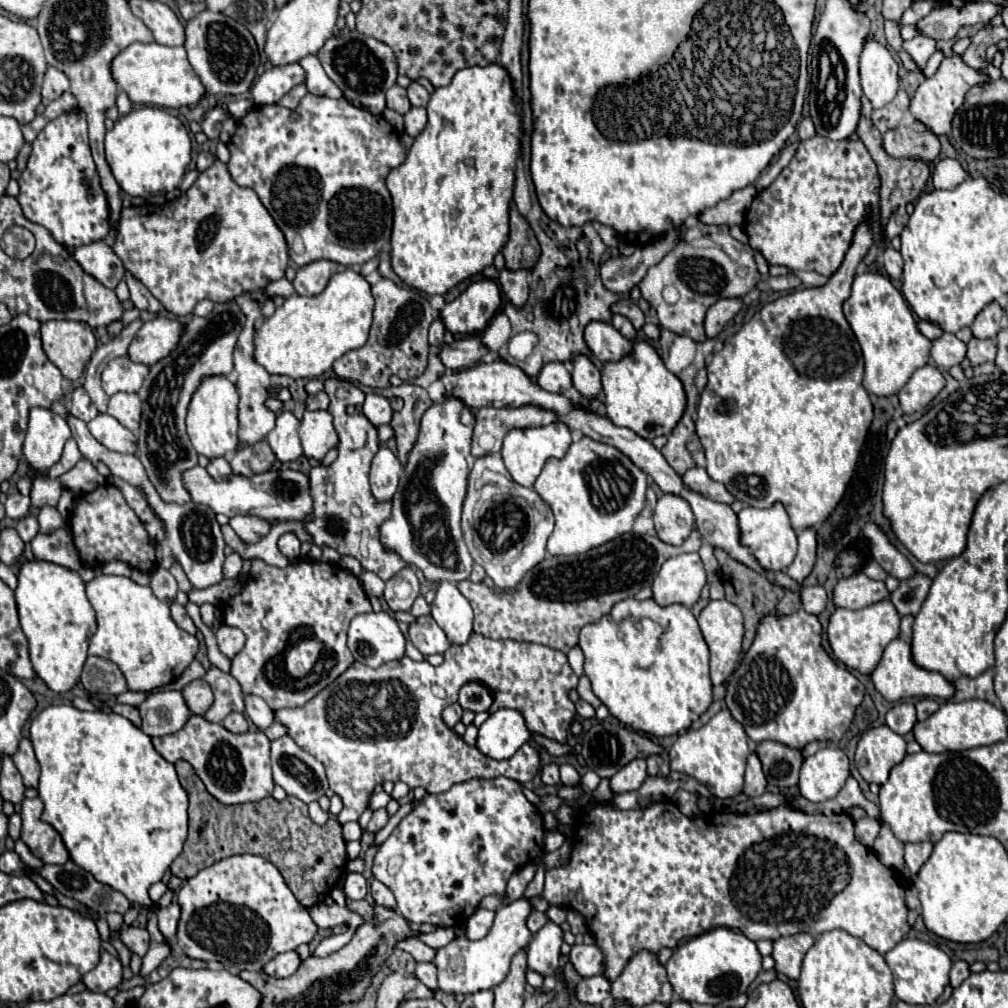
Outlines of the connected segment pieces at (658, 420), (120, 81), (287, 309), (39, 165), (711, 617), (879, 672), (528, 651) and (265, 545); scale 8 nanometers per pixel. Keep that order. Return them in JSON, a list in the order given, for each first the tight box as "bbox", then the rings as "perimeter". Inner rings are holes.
[{"bbox":[602,339,686,439],"perimeter":[[[634,339],[632,351],[620,361],[604,363],[602,387],[606,399],[606,415],[610,417],[610,421],[620,427],[632,429],[644,439],[670,435],[674,423],[678,423],[686,407],[686,395],[682,391],[680,379],[664,367],[664,361],[656,353],[656,349],[644,339]]]},{"bbox":[110,43,206,109],"perimeter":[[[132,43],[112,59],[110,71],[116,85],[128,93],[128,99],[134,105],[180,109],[198,105],[204,99],[206,89],[190,67],[184,47],[168,47],[160,43]]]},{"bbox":[254,267,374,379],"perimeter":[[[346,267],[328,279],[322,293],[312,297],[288,297],[272,317],[264,319],[254,337],[256,361],[270,371],[292,379],[310,379],[326,373],[332,363],[352,349],[360,349],[370,331],[374,311],[374,297],[370,283],[354,269]]]},{"bbox":[18,109,110,247],"perimeter":[[[74,109],[66,115],[60,115],[58,119],[50,121],[38,137],[32,141],[32,153],[28,159],[28,167],[22,171],[20,179],[20,195],[18,203],[22,205],[24,217],[32,223],[38,223],[46,227],[54,239],[66,247],[80,247],[88,245],[100,239],[106,239],[110,231],[110,209],[106,207],[106,193],[102,191],[98,183],[98,171],[94,167],[90,145],[88,145],[88,123],[86,113],[80,109]]]},{"bbox":[698,599,744,685],"perimeter":[[[726,599],[722,601],[710,601],[702,613],[698,615],[698,625],[704,633],[704,639],[710,649],[710,679],[714,685],[722,685],[734,671],[734,667],[740,661],[742,653],[742,637],[744,637],[744,625],[742,625],[742,613],[738,607],[728,603]]]},{"bbox":[872,637,956,701],"perimeter":[[[900,637],[894,639],[886,647],[876,671],[872,673],[872,681],[878,689],[878,693],[888,701],[900,701],[900,699],[908,699],[908,697],[940,697],[946,701],[956,695],[956,687],[950,681],[946,681],[942,675],[914,665],[912,655],[910,655],[910,645],[904,643]]]},{"bbox":[274,635,578,825],"perimeter":[[[472,635],[470,641],[464,647],[460,647],[460,653],[454,651],[452,661],[460,661],[460,663],[442,663],[440,667],[432,667],[426,661],[416,663],[410,657],[402,657],[400,661],[384,663],[374,671],[364,663],[354,661],[334,683],[322,689],[306,705],[274,711],[274,721],[288,727],[288,735],[296,741],[296,745],[324,763],[330,789],[336,795],[340,795],[344,801],[344,809],[338,815],[338,821],[342,825],[348,821],[358,821],[362,811],[368,807],[370,793],[374,791],[376,785],[384,781],[394,781],[394,783],[404,781],[412,789],[424,787],[428,793],[444,793],[456,783],[492,777],[492,759],[482,755],[476,747],[468,745],[442,719],[444,707],[458,699],[458,691],[464,683],[478,681],[490,689],[494,702],[488,710],[489,714],[496,712],[500,707],[516,709],[524,715],[526,727],[530,731],[540,731],[540,735],[550,739],[566,739],[568,729],[576,717],[576,709],[568,693],[576,689],[578,675],[572,671],[562,651],[546,645],[536,645],[536,643],[520,643],[514,639],[496,641],[496,639]],[[436,687],[446,691],[444,699],[434,695]]]},{"bbox":[222,521,312,567],"perimeter":[[[288,521],[288,523],[278,523],[278,525],[272,525],[270,533],[266,537],[262,537],[258,543],[244,543],[234,531],[230,525],[224,525],[222,527],[222,533],[224,533],[224,541],[242,557],[242,559],[262,559],[266,561],[268,565],[274,565],[274,567],[286,567],[288,565],[288,559],[278,551],[276,547],[276,541],[280,535],[284,533],[296,533],[300,541],[308,541],[312,543],[312,537],[308,535],[308,531],[302,527],[302,523],[296,523],[296,521]]]}]

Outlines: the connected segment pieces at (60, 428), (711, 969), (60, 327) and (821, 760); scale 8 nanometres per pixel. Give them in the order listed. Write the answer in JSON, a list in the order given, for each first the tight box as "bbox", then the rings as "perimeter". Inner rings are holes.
[{"bbox":[24,407,70,469],"perimeter":[[[36,407],[30,411],[28,431],[24,439],[24,457],[34,469],[50,469],[62,455],[64,443],[70,439],[66,421],[50,409]]]},{"bbox":[666,927,762,1005],"perimeter":[[[716,927],[680,945],[666,963],[666,971],[674,993],[682,1001],[716,1005],[746,993],[748,985],[762,971],[762,955],[756,943],[750,941],[746,935],[728,927]]]},{"bbox":[42,321,98,381],"perimeter":[[[46,321],[46,323],[42,323],[44,351],[46,351],[48,359],[60,369],[60,373],[68,381],[80,379],[88,359],[92,357],[92,353],[96,349],[96,343],[98,341],[96,341],[92,329],[86,323],[80,323],[80,321]]]},{"bbox":[800,747,850,801],"perimeter":[[[824,747],[802,763],[800,795],[808,801],[828,801],[838,795],[850,777],[850,761],[838,747]]]}]

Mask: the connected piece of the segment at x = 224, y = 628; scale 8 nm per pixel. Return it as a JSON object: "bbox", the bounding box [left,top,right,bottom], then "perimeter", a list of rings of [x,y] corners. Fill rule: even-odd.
{"bbox":[216,625,244,657],"perimeter":[[[220,625],[220,629],[216,631],[216,639],[218,639],[218,647],[226,657],[234,657],[236,653],[242,651],[244,647],[244,633],[236,627],[228,627],[228,625]]]}

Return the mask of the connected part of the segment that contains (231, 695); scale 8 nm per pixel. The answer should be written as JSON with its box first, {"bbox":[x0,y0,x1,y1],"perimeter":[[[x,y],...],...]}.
{"bbox":[204,667,244,723],"perimeter":[[[210,667],[204,679],[210,683],[212,691],[216,693],[216,699],[210,705],[210,709],[204,713],[204,719],[212,723],[222,723],[230,711],[240,711],[240,713],[244,711],[244,697],[240,685],[230,673],[222,673],[220,669]]]}

